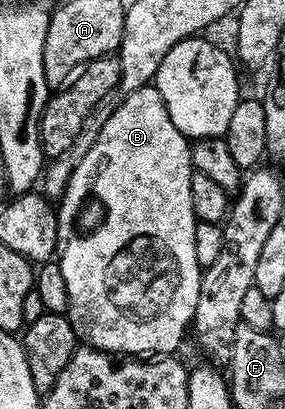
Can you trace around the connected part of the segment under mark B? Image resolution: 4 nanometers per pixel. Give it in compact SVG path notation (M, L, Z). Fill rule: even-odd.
M149 83L138 91L127 94L121 105L112 110L110 119L102 127L98 139L82 155L82 159L74 167L64 193L58 199L56 218L58 219L58 243L56 251L62 267L62 275L66 279L66 295L68 296L67 319L74 327L77 342L104 353L113 355L172 355L184 341L184 332L189 332L194 311L198 307L198 291L202 266L198 263L198 255L194 255L194 231L196 216L194 215L194 199L190 199L190 179L194 172L192 167L192 146L189 138L174 127L174 119L170 119L170 111L166 111L166 103L155 84Z

